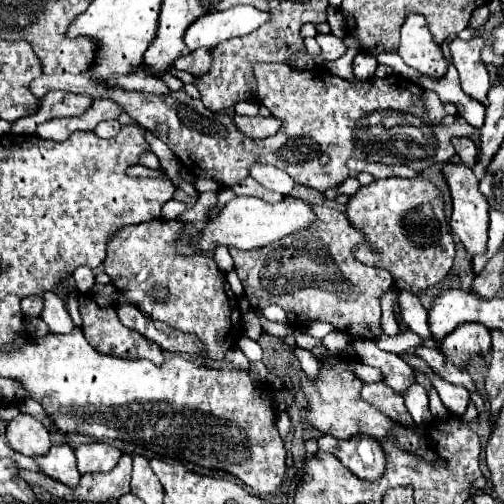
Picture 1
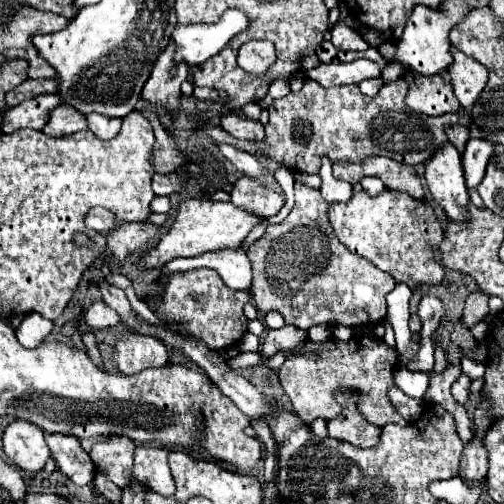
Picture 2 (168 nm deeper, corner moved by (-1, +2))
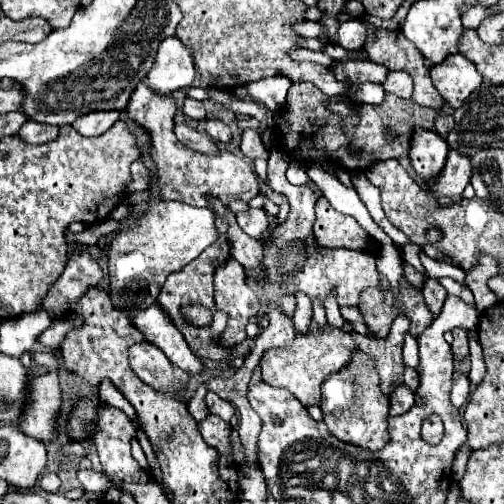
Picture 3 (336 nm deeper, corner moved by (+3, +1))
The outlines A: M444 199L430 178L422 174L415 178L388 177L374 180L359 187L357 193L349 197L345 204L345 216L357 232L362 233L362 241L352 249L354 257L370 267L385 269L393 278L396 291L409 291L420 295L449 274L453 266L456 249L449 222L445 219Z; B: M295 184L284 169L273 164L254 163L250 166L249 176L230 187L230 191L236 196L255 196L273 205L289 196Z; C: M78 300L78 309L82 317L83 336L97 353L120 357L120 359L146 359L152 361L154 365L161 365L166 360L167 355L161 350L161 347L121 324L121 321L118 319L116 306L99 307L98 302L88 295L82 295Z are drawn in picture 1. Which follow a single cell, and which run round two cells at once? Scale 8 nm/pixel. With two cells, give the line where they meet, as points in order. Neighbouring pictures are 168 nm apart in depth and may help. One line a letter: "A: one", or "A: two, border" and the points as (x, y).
A: one
B: two, border (249, 176), (270, 190), (275, 190), (284, 195)
C: one

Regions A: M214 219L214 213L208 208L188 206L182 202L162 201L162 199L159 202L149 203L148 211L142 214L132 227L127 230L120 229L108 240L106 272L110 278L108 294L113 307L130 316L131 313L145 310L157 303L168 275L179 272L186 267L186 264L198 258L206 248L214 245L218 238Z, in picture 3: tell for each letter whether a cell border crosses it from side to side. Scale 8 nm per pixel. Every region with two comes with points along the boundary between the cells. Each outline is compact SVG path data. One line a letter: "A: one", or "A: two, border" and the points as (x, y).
A: one

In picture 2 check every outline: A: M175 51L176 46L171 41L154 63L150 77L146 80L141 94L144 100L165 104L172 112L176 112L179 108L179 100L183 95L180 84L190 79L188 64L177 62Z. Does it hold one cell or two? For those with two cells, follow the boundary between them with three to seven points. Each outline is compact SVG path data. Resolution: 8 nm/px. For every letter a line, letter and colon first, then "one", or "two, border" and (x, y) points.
A: one

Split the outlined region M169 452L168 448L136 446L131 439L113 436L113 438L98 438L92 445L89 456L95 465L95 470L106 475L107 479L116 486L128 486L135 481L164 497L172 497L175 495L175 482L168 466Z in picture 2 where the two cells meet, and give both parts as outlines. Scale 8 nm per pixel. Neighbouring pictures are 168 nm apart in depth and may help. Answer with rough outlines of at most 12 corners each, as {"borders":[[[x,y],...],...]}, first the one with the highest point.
{"borders":[[[98,438],[89,456],[116,486],[133,483],[134,441]],[[137,446],[131,478],[175,495],[168,448]]]}

